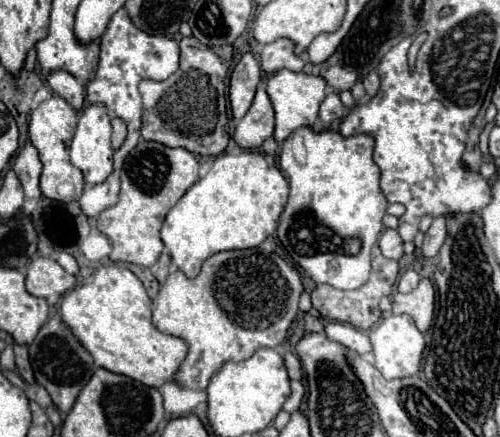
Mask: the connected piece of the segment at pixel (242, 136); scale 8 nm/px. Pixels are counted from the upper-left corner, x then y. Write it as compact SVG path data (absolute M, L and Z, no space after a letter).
M261 84L257 88L255 100L253 100L249 112L239 120L233 138L245 150L261 148L261 144L269 136L273 136L273 128L275 128L273 106L271 106L271 100L269 100L269 96L265 92L265 86Z

